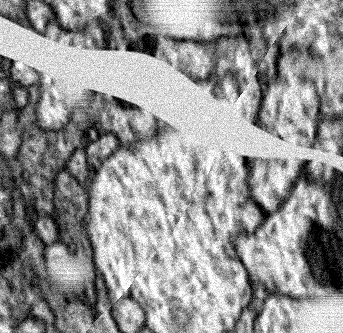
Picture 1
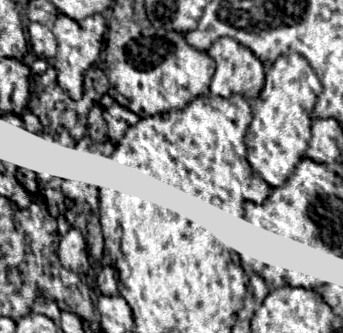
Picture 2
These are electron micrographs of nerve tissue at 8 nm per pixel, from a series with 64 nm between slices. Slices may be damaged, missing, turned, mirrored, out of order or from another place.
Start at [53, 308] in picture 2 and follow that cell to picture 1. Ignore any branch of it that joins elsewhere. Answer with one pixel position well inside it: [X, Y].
[30, 328]

